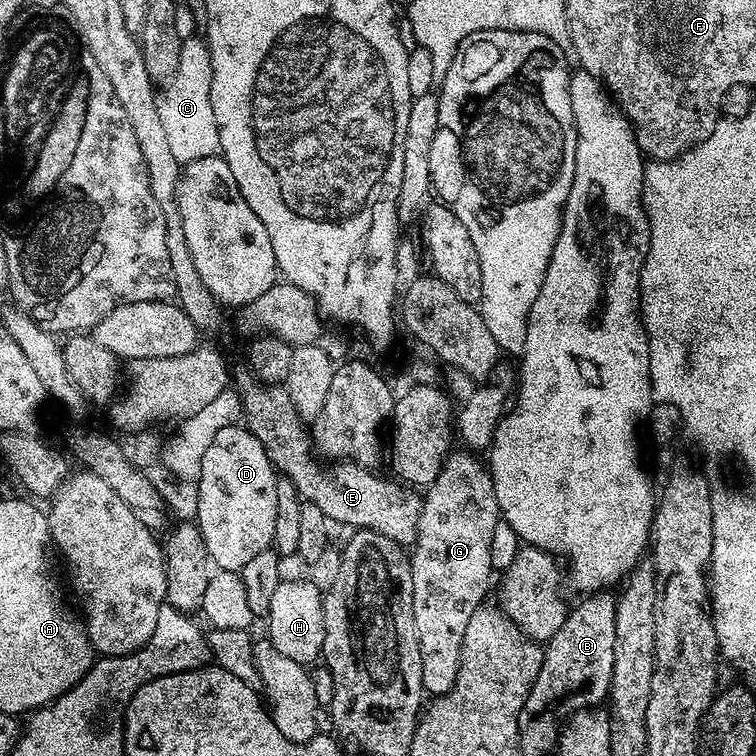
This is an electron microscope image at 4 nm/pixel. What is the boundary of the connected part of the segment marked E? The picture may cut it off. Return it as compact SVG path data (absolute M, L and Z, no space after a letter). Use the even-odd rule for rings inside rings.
M248 370L238 373L237 376L235 373L234 384L240 393L243 423L254 434L254 438L262 442L266 454L272 459L273 468L295 485L296 491L307 503L318 506L318 510L322 510L322 514L326 514L329 521L336 523L337 520L340 524L349 524L349 529L382 530L386 528L387 499L394 502L395 508L404 519L410 520L408 528L387 529L386 534L401 546L415 545L422 509L422 496L419 491L395 479L383 480L382 477L375 476L377 473L373 469L363 468L361 464L332 462L327 465L329 468L323 468L314 451L313 433L294 408L287 387L264 384Z

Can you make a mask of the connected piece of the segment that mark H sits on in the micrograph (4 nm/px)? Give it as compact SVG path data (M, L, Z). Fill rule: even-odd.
M281 579L274 590L266 618L270 628L268 639L280 654L305 666L321 657L324 640L324 599L323 591L314 583L308 580Z

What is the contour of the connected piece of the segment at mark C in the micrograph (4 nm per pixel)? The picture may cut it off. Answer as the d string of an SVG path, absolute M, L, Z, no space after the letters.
M192 36L180 45L179 69L158 96L158 114L166 129L166 138L174 158L182 166L195 160L221 155L220 131L210 102L212 59L207 39Z

